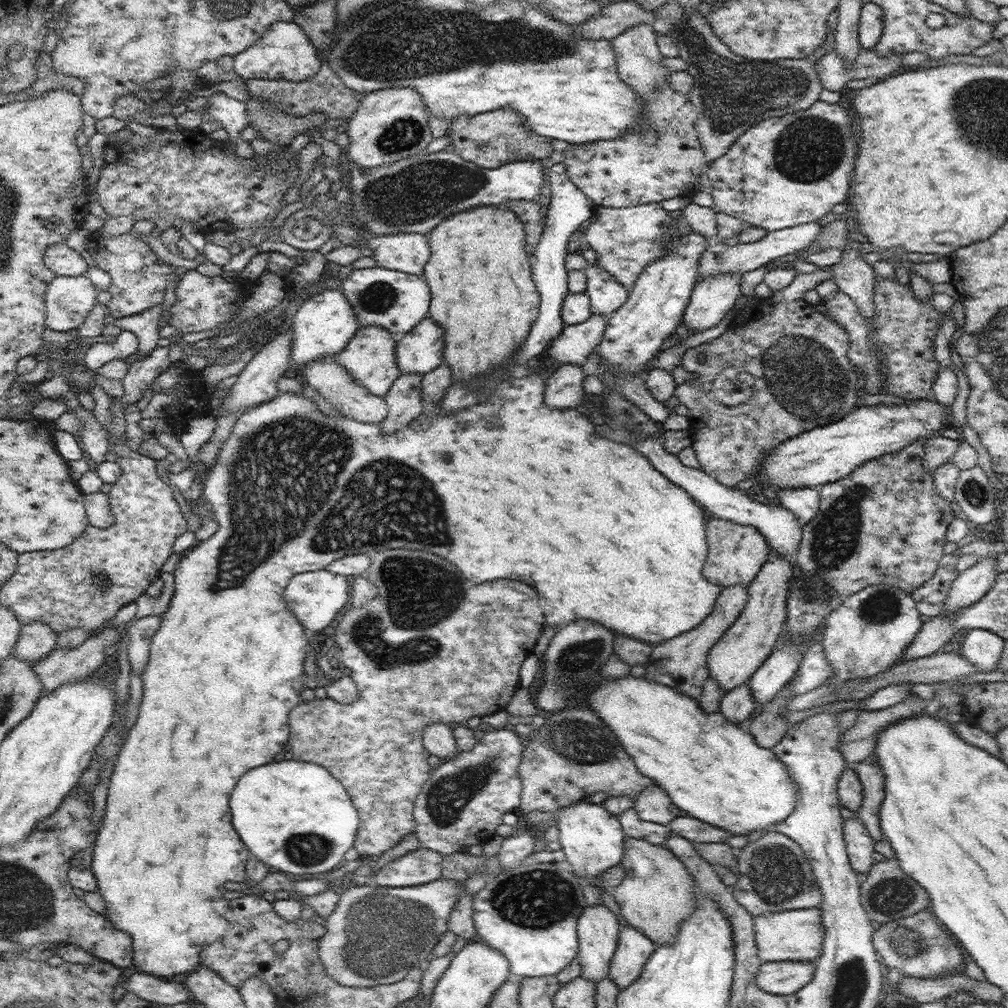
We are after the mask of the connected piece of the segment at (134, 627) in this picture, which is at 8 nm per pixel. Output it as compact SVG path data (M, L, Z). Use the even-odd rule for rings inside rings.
M149 615L134 620L128 628L130 668L138 676L142 676L148 666L151 638L160 628L161 620L161 615Z

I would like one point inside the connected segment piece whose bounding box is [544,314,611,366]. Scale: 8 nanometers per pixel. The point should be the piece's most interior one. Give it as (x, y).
(575, 343)

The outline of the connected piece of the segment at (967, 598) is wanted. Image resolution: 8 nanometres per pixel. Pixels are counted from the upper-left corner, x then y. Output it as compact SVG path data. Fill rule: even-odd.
M992 555L978 560L976 565L960 572L952 583L943 614L954 615L960 609L976 605L984 598L998 578L996 564L998 564L998 556Z

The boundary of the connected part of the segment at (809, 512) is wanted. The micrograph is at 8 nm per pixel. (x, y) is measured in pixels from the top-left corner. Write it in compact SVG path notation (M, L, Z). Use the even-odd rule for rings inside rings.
M804 487L799 489L779 488L776 489L776 497L780 505L790 509L799 520L799 525L808 524L815 518L819 509L819 489Z

